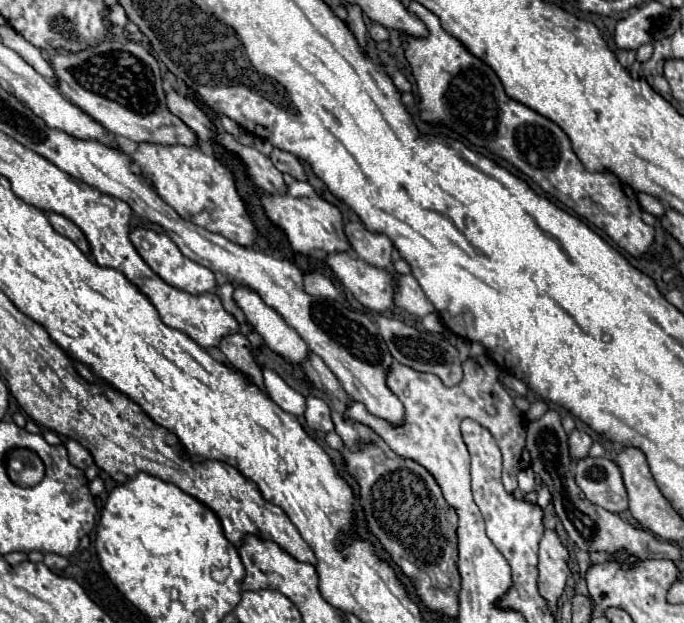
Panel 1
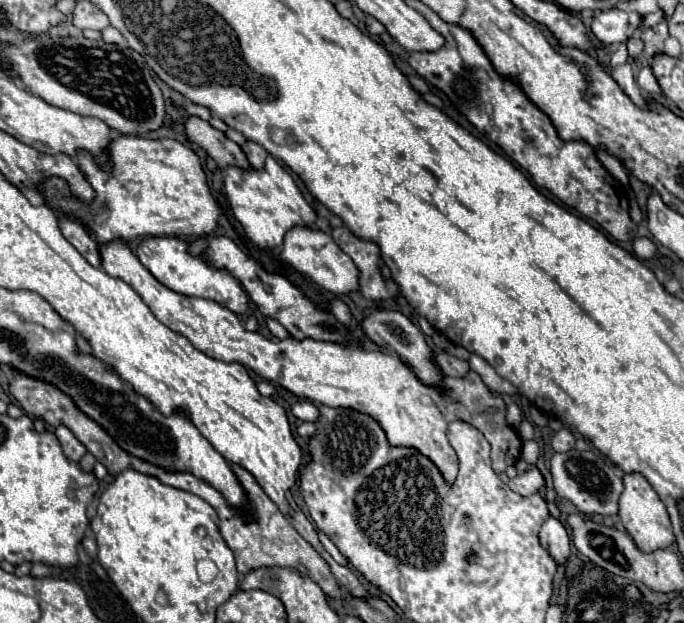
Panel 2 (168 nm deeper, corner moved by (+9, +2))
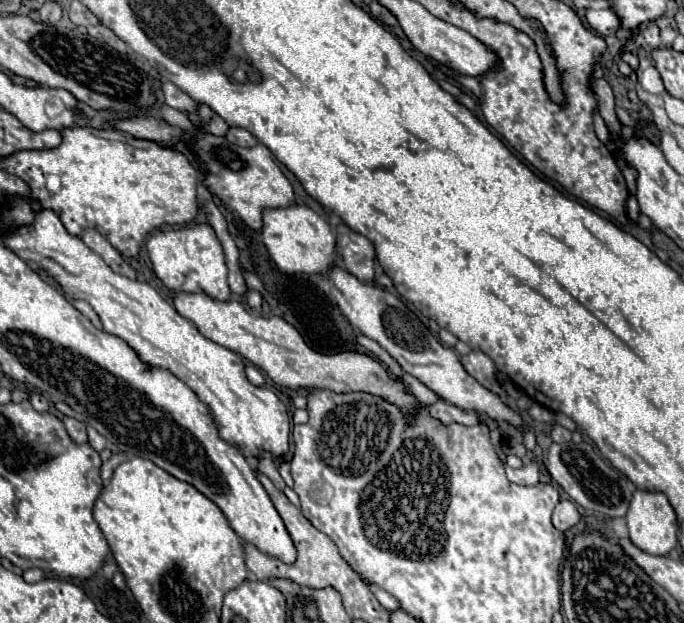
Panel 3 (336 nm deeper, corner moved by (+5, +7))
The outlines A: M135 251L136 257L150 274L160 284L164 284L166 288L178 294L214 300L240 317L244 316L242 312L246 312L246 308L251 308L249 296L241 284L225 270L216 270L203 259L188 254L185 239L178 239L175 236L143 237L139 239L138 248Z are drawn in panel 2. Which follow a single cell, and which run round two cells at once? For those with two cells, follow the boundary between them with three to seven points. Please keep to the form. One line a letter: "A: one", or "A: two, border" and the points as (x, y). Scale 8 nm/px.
A: one

